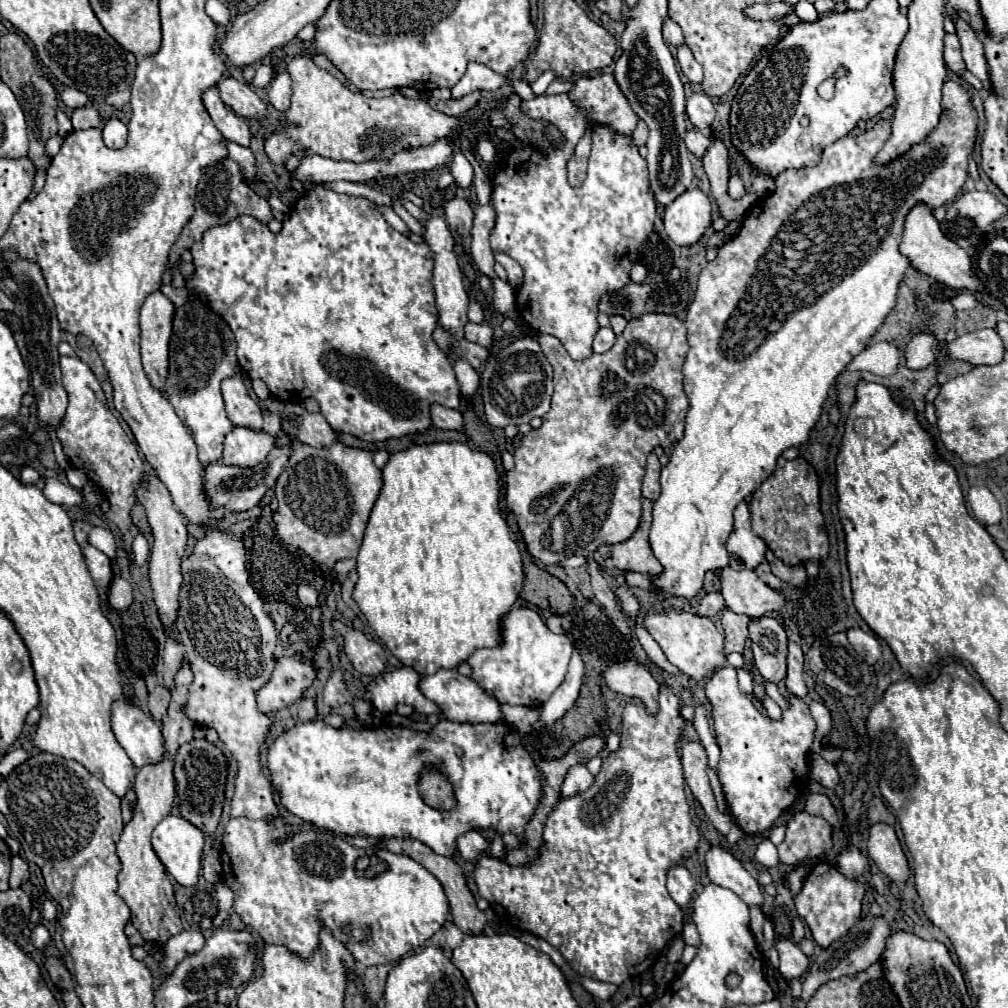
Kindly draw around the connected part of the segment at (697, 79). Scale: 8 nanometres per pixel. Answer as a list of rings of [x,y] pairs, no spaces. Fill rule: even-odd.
[[[687,45],[679,47],[677,49],[677,61],[681,65],[681,71],[685,73],[685,77],[691,81],[691,83],[701,83],[703,81],[703,69],[701,65],[695,61],[691,49],[687,49]]]

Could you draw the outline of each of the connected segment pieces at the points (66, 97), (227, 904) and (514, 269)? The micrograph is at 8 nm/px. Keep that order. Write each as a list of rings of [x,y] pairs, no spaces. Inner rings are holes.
[[[65,87],[63,91],[61,91],[61,101],[67,105],[67,107],[83,107],[83,105],[87,105],[87,101],[89,101],[89,97],[85,95],[85,93],[81,93],[81,91],[77,91],[77,89],[69,89],[69,87]]]
[[[219,881],[215,883],[215,899],[219,905],[219,913],[213,917],[213,927],[221,927],[223,921],[229,917],[231,907],[233,907],[233,891],[227,883]]]
[[[495,253],[495,261],[501,263],[501,265],[505,267],[507,275],[509,275],[509,283],[511,283],[511,287],[517,289],[517,287],[523,283],[523,269],[521,269],[521,265],[519,265],[517,261],[513,261],[511,257],[503,255],[503,253]]]

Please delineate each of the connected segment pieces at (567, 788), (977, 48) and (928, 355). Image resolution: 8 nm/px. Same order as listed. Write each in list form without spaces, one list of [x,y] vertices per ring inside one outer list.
[[[575,765],[565,777],[561,793],[563,793],[563,797],[573,797],[577,793],[587,791],[591,785],[593,785],[593,775],[587,771],[587,767],[585,765]]]
[[[957,19],[957,35],[961,41],[961,49],[963,49],[963,61],[965,67],[979,77],[979,81],[983,83],[983,87],[993,93],[993,83],[991,83],[991,75],[989,75],[989,67],[987,67],[987,59],[985,59],[985,51],[983,51],[983,43],[977,39],[975,31],[969,27],[967,21]]]
[[[913,335],[905,349],[907,365],[911,369],[925,369],[927,365],[935,363],[937,361],[937,345],[939,345],[939,341],[931,335]]]

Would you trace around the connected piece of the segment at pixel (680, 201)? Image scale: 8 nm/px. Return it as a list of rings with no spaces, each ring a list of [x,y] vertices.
[[[687,189],[663,213],[665,233],[677,245],[697,243],[711,225],[711,203],[701,189]]]

